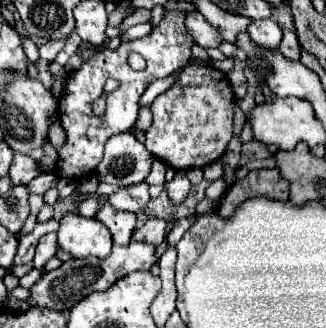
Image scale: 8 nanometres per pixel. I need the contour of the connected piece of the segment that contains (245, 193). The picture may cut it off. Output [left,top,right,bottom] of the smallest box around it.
[217,169,289,217]

